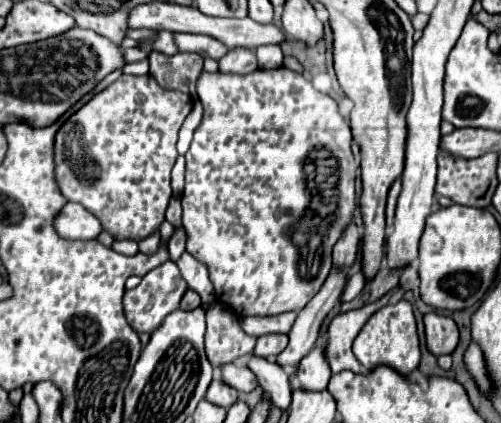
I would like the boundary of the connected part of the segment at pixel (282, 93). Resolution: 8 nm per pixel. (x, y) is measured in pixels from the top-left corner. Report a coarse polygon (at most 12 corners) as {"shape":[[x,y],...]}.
{"shape":[[286,67],[202,71],[182,227],[218,303],[300,311],[352,131]]}

